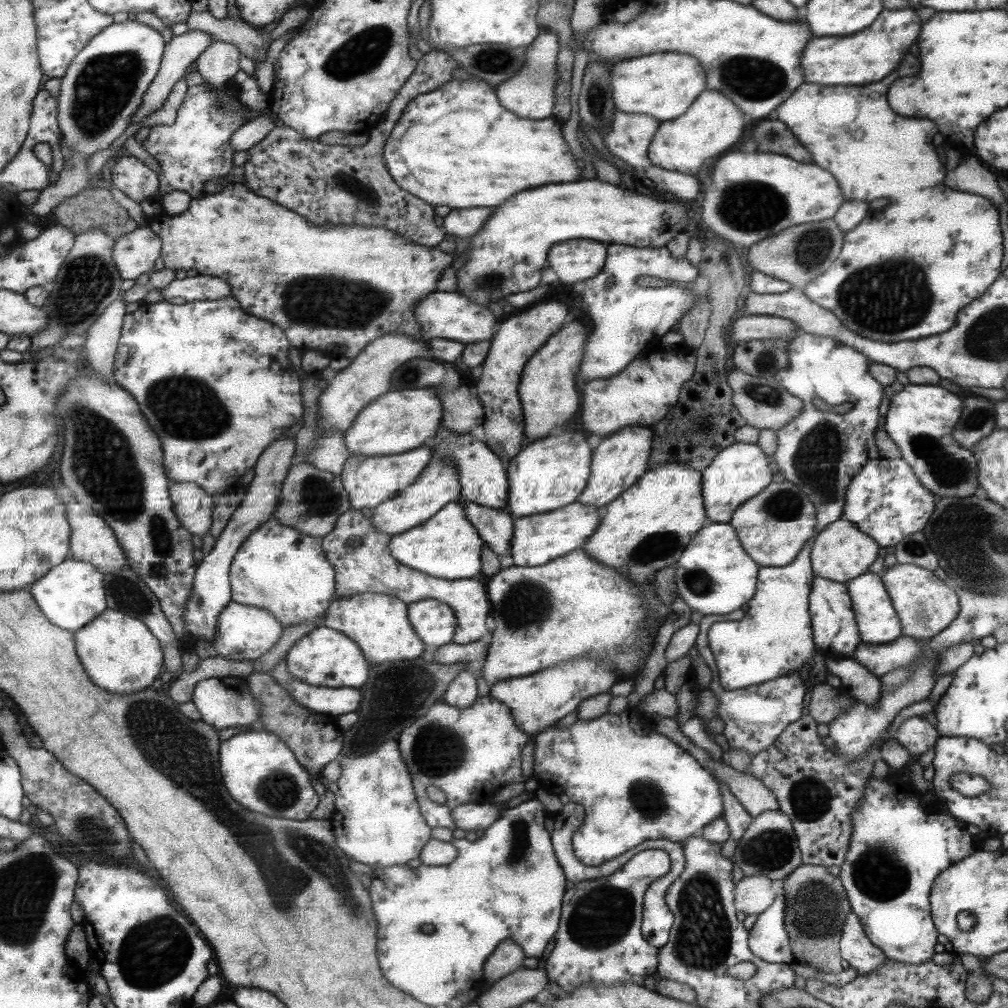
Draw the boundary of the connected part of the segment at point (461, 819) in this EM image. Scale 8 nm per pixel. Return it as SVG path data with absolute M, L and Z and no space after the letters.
M468 803L468 804L461 804L461 806L455 807L453 809L452 815L453 815L453 824L452 827L460 828L460 830L482 830L482 832L478 832L478 834L483 833L485 829L492 826L494 823L497 823L498 819L501 819L501 810L498 808L495 808L490 803Z

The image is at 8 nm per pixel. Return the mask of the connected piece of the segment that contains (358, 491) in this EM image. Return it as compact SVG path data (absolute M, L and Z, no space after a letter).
M422 446L413 451L403 452L397 455L388 456L364 456L364 454L351 454L344 463L340 474L344 489L348 491L350 505L356 510L362 508L376 508L386 499L393 499L394 496L406 487L417 482L421 472L434 461L434 448Z

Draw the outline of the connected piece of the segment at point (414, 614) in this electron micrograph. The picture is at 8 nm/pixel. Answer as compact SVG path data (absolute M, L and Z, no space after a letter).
M422 600L411 602L410 621L417 634L426 644L444 646L453 642L458 620L454 612L446 604L438 604L438 600Z

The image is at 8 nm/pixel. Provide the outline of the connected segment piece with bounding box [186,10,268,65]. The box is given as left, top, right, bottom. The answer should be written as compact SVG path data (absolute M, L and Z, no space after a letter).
M192 10L186 25L189 30L208 32L213 40L234 44L244 56L251 58L255 65L264 62L268 57L268 46L262 35L240 17L214 18L208 10Z

